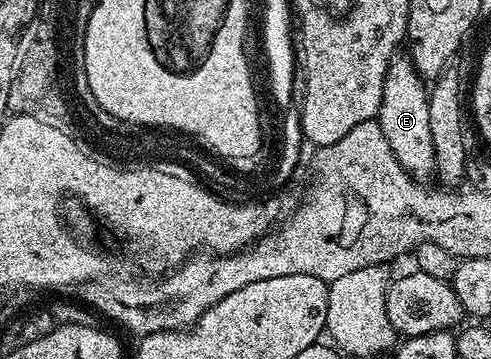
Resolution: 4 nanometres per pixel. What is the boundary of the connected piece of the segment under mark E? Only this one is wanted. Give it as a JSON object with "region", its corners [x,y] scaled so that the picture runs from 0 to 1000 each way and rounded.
{"region":[[[809,153],[798,162],[786,198],[786,242],[778,242],[778,298],[770,318],[770,345],[811,454],[819,454],[829,482],[849,499],[872,499],[864,496],[872,490],[878,496],[888,476],[884,387],[876,382],[874,256],[874,240],[847,195],[837,156]]]}

